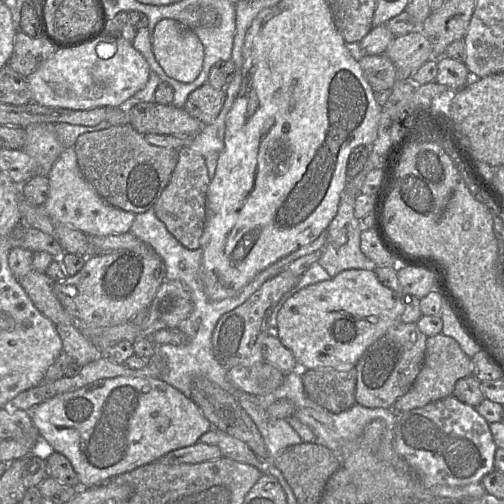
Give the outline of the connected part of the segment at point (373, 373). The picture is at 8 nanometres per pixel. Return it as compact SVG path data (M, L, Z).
M400 322L371 344L355 366L356 403L367 408L392 408L395 401L408 392L420 373L424 363L426 339L427 336L419 330L416 323Z

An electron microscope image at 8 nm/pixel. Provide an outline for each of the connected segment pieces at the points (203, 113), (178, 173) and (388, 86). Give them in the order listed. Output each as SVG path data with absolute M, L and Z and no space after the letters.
M205 83L189 95L184 109L202 125L208 125L216 120L225 100L224 89L217 89Z
M184 146L178 150L178 162L169 183L152 208L167 230L189 250L200 247L200 237L205 226L206 194L209 183L205 157L194 152L189 146Z
M385 53L365 55L359 63L374 92L392 90L397 82L396 68Z

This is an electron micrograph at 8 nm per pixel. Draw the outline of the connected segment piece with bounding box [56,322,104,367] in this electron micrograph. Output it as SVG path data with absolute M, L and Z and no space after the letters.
M79 323L57 324L56 329L61 338L63 350L81 367L104 356L103 352L80 332Z

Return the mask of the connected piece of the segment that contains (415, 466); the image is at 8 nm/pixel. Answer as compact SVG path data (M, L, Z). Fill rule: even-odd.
M450 395L420 408L395 413L393 447L423 485L455 487L480 483L485 475L494 471L498 447L489 423L474 407Z

